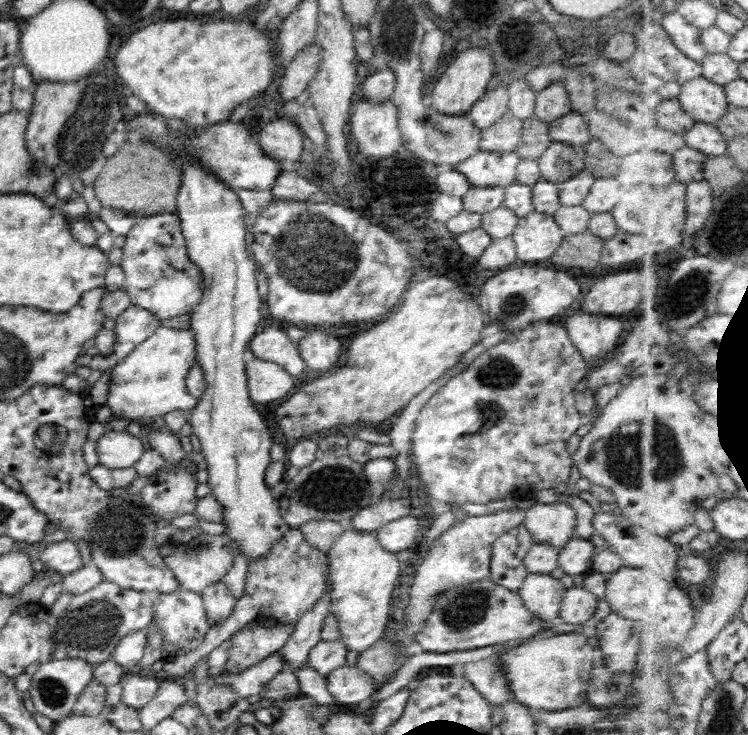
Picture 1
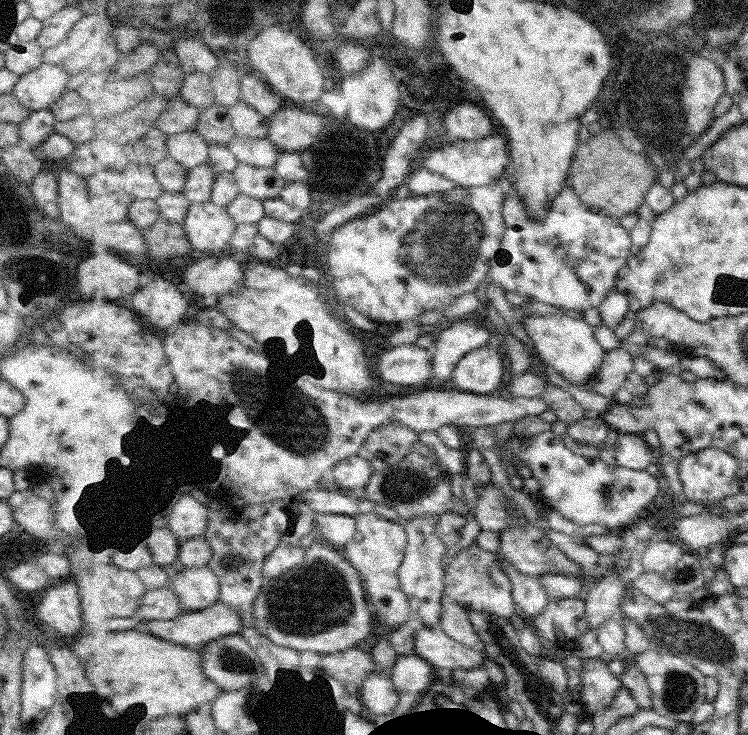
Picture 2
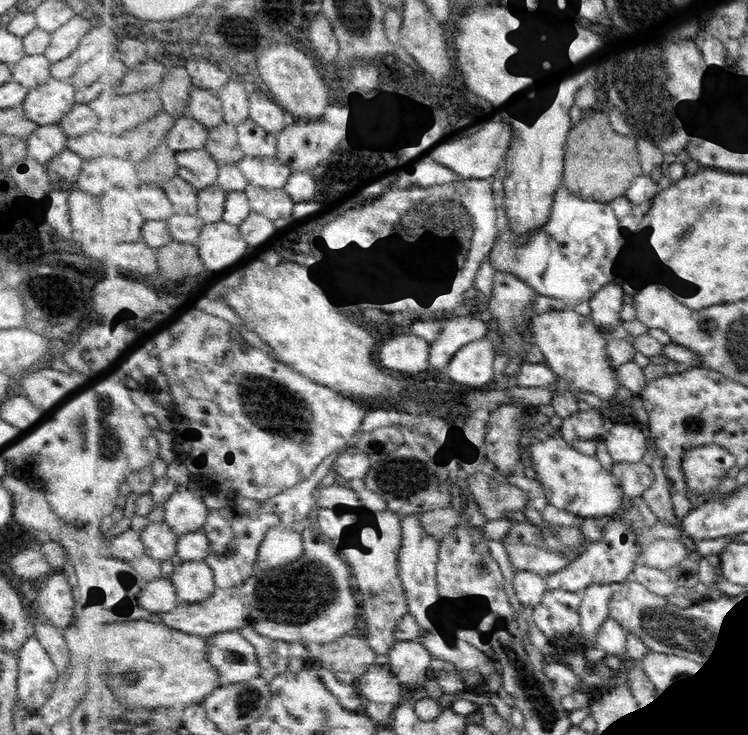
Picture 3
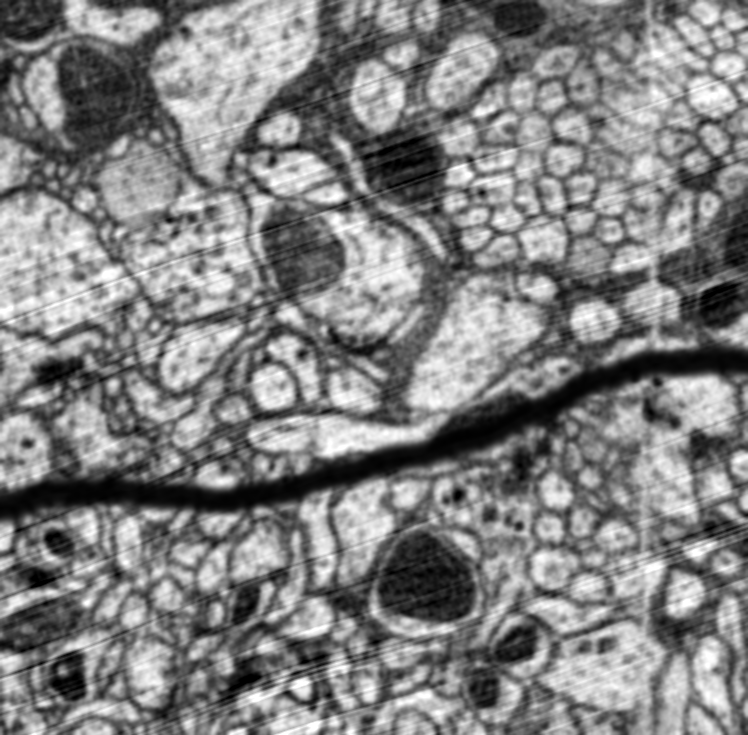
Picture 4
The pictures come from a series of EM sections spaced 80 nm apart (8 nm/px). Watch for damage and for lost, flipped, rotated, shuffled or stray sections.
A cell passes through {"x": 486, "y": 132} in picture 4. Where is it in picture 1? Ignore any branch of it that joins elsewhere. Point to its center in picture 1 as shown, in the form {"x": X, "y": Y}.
{"x": 500, "y": 138}

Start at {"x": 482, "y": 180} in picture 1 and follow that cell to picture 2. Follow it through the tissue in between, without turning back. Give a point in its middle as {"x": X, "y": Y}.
{"x": 261, "y": 153}

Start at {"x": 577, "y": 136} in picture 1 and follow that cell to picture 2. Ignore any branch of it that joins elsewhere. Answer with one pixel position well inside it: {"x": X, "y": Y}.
{"x": 180, "y": 117}

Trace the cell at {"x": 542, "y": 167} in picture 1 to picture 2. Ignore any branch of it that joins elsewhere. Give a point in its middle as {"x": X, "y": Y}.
{"x": 191, "y": 149}

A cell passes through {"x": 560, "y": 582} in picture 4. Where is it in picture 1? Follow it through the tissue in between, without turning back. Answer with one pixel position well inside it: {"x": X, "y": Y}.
{"x": 540, "y": 594}

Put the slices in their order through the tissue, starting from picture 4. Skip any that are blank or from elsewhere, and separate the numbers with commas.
4, 2, 3, 1

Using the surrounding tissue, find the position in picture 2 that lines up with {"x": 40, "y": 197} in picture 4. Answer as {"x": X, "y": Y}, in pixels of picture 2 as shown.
{"x": 709, "y": 190}

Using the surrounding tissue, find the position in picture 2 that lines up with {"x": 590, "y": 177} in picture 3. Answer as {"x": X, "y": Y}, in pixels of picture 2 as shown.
{"x": 599, "y": 191}

